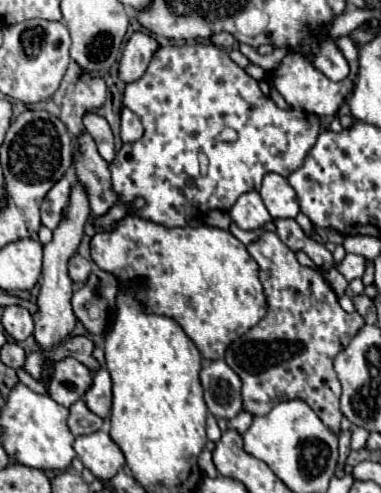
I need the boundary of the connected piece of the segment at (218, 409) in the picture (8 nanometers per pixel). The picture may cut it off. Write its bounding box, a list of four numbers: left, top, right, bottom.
[200,359,244,419]

